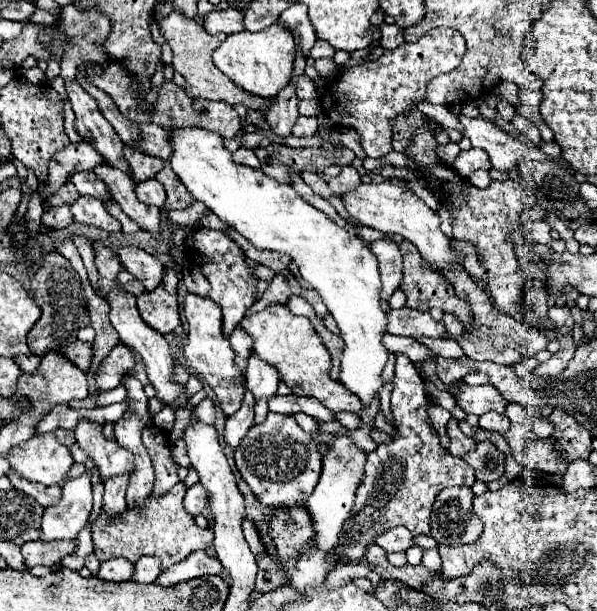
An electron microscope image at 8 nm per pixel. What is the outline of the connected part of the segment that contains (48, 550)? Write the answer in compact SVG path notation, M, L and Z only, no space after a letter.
M31 541L21 547L25 567L33 569L35 565L45 565L45 567L55 567L67 553L73 553L75 541Z

